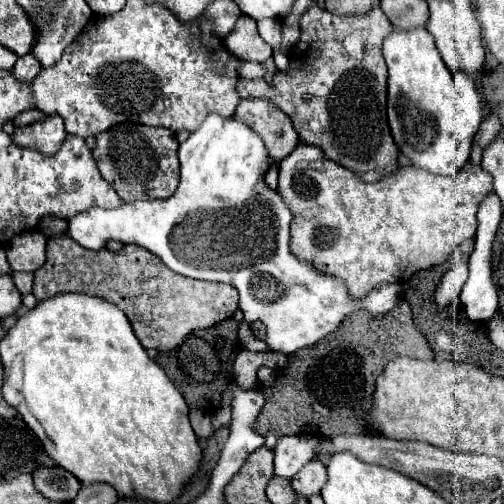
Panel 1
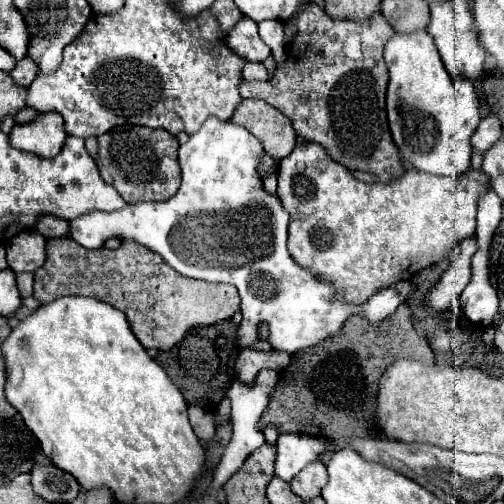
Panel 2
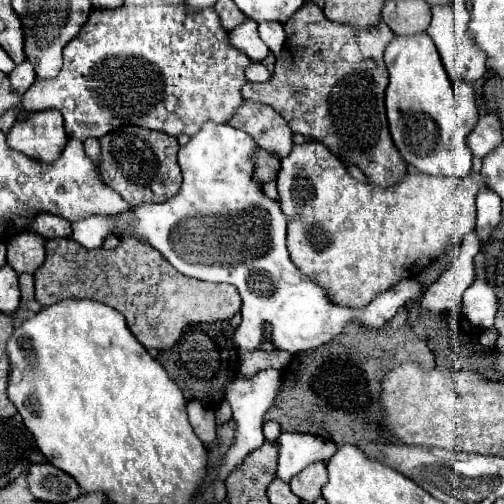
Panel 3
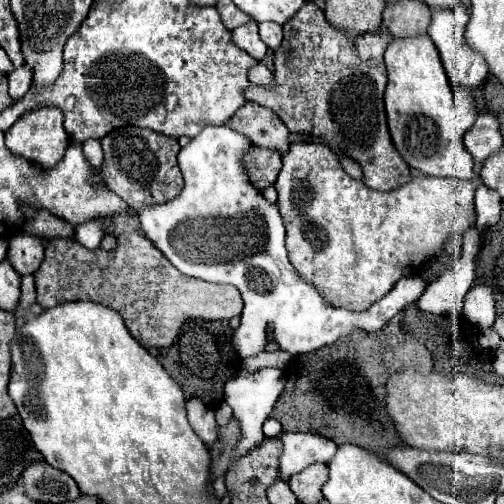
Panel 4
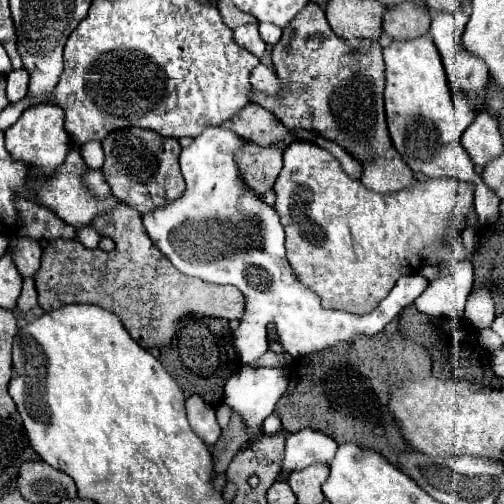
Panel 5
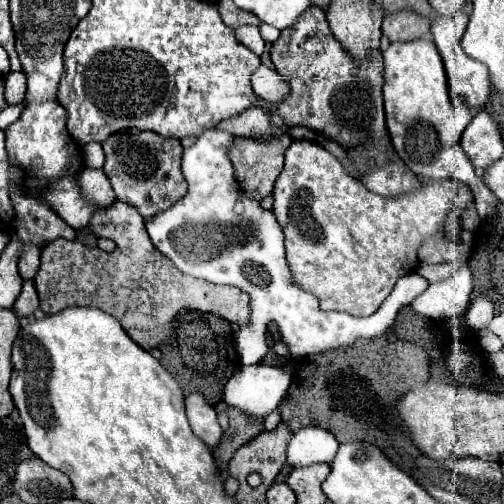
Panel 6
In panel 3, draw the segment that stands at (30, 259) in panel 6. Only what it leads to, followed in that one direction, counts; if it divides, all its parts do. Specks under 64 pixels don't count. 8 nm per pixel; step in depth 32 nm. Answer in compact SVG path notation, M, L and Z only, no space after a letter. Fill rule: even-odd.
M26 230L26 232L20 232L10 238L6 260L18 274L24 274L24 272L32 274L44 262L44 254L46 254L44 238ZM26 234L30 234L30 236L26 236Z

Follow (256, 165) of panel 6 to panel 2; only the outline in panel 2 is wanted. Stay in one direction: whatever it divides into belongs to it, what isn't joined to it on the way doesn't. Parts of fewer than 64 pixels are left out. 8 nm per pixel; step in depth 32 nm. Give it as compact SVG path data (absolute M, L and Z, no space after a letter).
M264 154L262 158L260 158L260 166L258 166L258 174L262 176L262 178L268 178L270 174L274 174L278 170L278 160L276 158L272 158L272 156L268 156L268 154Z

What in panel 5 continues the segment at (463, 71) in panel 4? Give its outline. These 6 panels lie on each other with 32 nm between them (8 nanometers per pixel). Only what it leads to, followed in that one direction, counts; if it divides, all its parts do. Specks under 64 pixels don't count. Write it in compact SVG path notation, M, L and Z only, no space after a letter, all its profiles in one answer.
M434 12L430 36L442 56L444 66L446 66L446 74L448 74L452 92L466 94L470 100L484 100L484 94L488 88L488 66L482 60L476 60L476 56L468 56L468 52L464 52L464 46L460 44L460 36L464 36L466 24L468 24L468 16L464 12L456 12L456 14Z

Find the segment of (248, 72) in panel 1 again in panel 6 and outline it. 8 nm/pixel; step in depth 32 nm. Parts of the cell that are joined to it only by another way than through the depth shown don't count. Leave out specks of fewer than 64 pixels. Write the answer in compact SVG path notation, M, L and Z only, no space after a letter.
M260 66L254 74L252 74L252 88L256 92L258 98L262 100L270 100L274 104L282 102L288 94L290 94L290 86L288 82L272 68Z

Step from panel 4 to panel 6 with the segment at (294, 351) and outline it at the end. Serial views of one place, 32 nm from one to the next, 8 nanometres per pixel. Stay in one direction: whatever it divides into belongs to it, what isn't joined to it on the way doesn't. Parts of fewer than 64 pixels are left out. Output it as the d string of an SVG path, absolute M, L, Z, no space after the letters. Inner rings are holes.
M214 128L204 130L196 144L186 148L182 156L182 172L188 182L186 198L178 200L160 216L146 220L146 230L154 248L170 258L182 272L214 284L232 284L250 294L250 328L240 328L236 332L236 348L242 364L258 364L268 354L264 342L268 320L278 324L282 342L290 348L294 358L332 350L334 344L336 348L342 348L344 332L346 340L350 340L346 346L352 346L356 340L374 340L384 334L394 324L398 310L424 292L428 282L418 274L400 278L384 304L366 318L356 318L344 312L320 312L318 300L292 284L292 274L284 256L284 234L272 212L260 208L258 202L248 200L234 186L234 168L228 160L232 144L232 134ZM346 320L360 320L360 324L348 324L346 330Z

